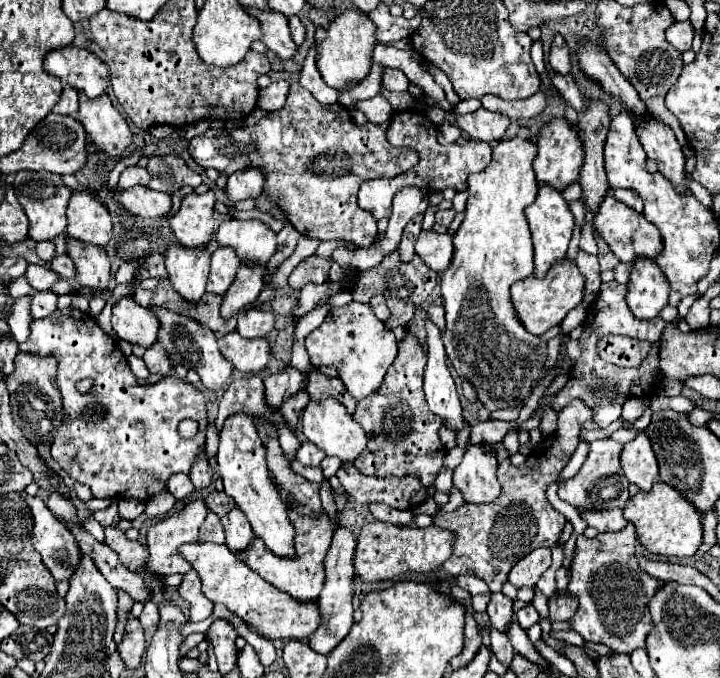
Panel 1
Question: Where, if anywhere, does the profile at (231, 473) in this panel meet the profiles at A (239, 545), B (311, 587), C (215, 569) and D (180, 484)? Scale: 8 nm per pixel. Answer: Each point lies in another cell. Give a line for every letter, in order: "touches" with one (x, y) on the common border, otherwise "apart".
A: touches (247, 520)
B: touches (294, 541)
C: apart
D: apart

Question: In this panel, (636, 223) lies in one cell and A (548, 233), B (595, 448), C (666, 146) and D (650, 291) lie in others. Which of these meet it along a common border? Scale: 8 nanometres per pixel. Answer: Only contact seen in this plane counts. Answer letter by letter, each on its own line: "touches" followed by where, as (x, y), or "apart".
A: apart
B: apart
C: apart
D: touches (644, 258)

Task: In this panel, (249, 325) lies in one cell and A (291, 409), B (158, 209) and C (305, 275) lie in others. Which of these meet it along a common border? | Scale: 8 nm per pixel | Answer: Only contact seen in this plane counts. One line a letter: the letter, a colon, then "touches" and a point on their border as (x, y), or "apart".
A: apart
B: apart
C: apart

